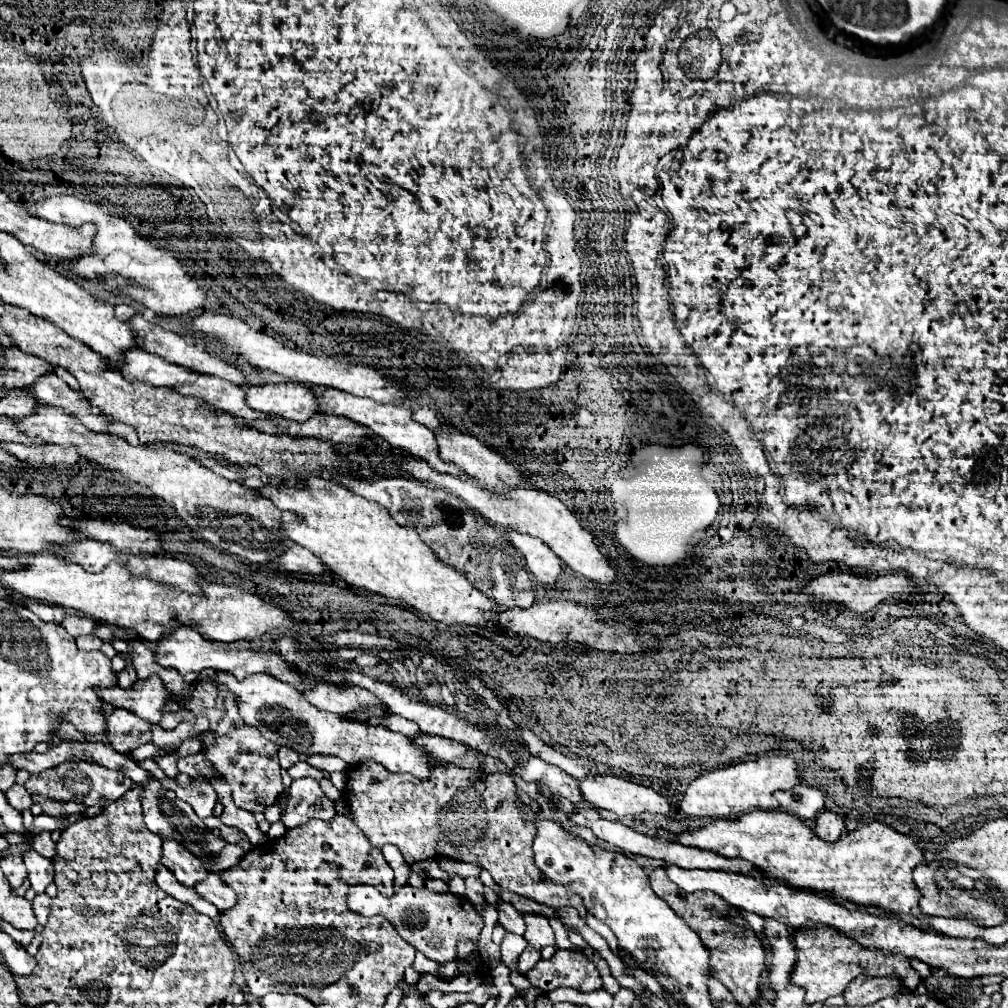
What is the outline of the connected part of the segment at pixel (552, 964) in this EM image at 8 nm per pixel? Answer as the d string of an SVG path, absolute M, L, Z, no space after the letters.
M558 950L550 960L544 960L544 994L560 986L594 992L602 988L602 980L596 966L580 950Z

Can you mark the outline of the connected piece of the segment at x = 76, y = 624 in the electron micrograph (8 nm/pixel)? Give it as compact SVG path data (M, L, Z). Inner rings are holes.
M66 614L64 620L62 620L62 626L70 636L76 638L80 634L92 634L94 628L98 626L98 622L92 622L88 618L80 618L80 616L74 616L74 614Z

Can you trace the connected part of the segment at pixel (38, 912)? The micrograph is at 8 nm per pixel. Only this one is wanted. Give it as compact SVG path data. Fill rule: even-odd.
M38 894L32 902L32 910L34 910L34 916L38 918L38 924L46 924L48 920L48 912L50 912L50 896L48 894Z

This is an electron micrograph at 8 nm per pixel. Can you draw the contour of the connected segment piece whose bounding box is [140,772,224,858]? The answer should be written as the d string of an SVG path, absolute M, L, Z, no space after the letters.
M148 772L148 782L142 786L142 796L140 796L140 802L142 802L142 814L144 814L144 824L150 832L162 836L162 838L174 838L178 840L180 844L184 844L194 856L198 858L206 858L206 856L214 856L218 854L218 850L224 846L224 842L220 840L220 832L218 828L214 830L208 830L204 820L200 820L194 812L192 812L192 806L184 800L180 800L176 796L174 790L170 788L164 788L160 784L160 780Z

